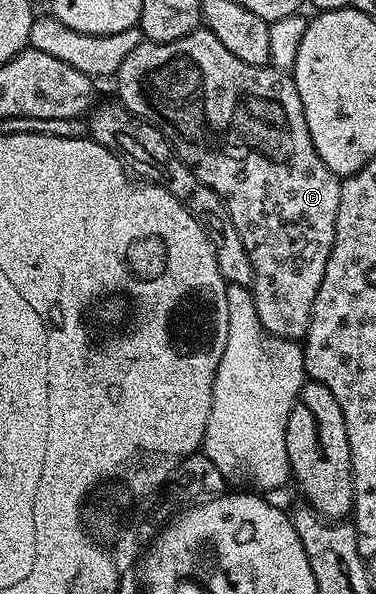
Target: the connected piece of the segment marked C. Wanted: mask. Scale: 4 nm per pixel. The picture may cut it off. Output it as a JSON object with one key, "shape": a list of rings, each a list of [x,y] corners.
{"shape":[[[201,26],[196,31],[188,33],[185,37],[171,42],[163,42],[146,39],[139,46],[135,46],[135,50],[131,50],[131,54],[127,54],[127,58],[123,58],[123,66],[119,66],[119,70],[115,73],[115,81],[117,80],[117,92],[120,103],[124,104],[128,112],[133,112],[139,118],[143,118],[148,124],[154,124],[161,133],[169,139],[173,146],[177,157],[183,161],[188,168],[193,171],[195,178],[199,178],[199,182],[203,182],[207,186],[211,186],[211,190],[215,190],[215,194],[221,196],[221,201],[227,206],[227,214],[231,214],[231,222],[235,222],[235,230],[239,230],[239,238],[243,238],[243,250],[247,250],[247,258],[251,258],[251,270],[253,271],[253,283],[251,291],[253,294],[253,305],[257,311],[257,317],[261,325],[271,333],[272,336],[278,336],[284,340],[300,341],[307,334],[309,329],[309,319],[311,318],[311,310],[315,306],[315,294],[319,294],[319,286],[323,282],[323,270],[327,270],[327,258],[331,258],[331,246],[335,242],[335,218],[339,214],[339,194],[341,193],[342,177],[337,176],[327,166],[327,162],[323,162],[323,158],[319,158],[319,154],[315,150],[315,142],[311,142],[311,130],[307,130],[307,118],[303,114],[303,102],[299,102],[299,90],[295,86],[292,75],[288,72],[278,72],[272,66],[260,68],[259,66],[251,66],[247,62],[239,62],[239,58],[235,58],[235,54],[231,54],[231,50],[227,50],[227,46],[223,46],[223,42],[219,42],[219,38],[215,38],[215,34],[211,34],[209,29]]]}

